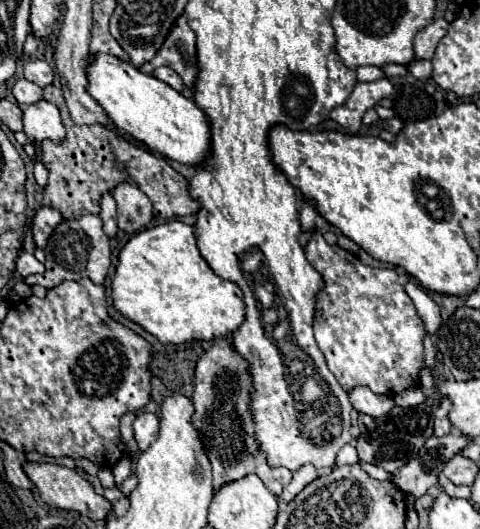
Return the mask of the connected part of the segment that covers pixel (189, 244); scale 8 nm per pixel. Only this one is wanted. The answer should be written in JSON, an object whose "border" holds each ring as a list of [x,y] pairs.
{"border":[[[166,221],[158,227],[136,233],[120,251],[116,275],[112,279],[112,301],[114,309],[134,323],[142,325],[148,333],[158,337],[162,343],[186,343],[186,341],[216,341],[236,331],[244,317],[244,299],[236,283],[218,277],[206,259],[200,255],[196,233],[192,225],[182,221]]]}

